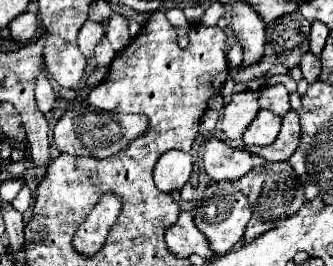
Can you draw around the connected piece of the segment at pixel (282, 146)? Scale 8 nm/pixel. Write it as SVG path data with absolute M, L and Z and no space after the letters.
M291 109L283 117L281 131L273 145L269 145L269 147L246 146L245 149L263 157L265 161L285 161L293 155L293 151L297 149L297 143L299 143L299 115L297 115L297 111Z

